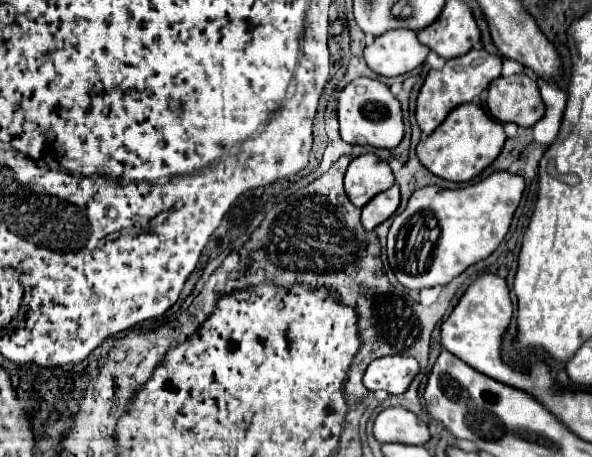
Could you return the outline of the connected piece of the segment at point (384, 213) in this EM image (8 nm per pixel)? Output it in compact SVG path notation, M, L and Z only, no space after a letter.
M393 185L383 195L375 195L365 209L361 209L361 223L367 231L373 231L377 225L387 221L399 207L399 185Z

